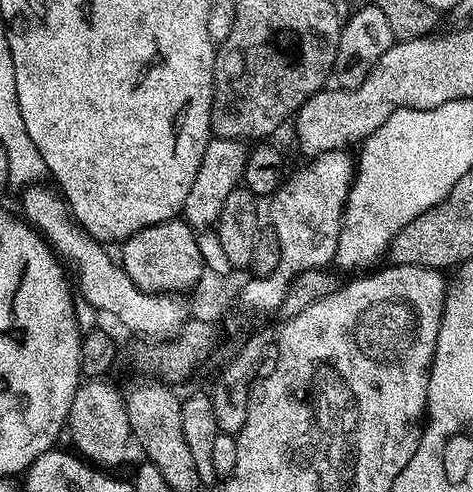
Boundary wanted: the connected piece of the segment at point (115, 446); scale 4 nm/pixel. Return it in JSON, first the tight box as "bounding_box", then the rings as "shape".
{"bounding_box":[66,379,132,467],"shape":[[[87,379],[76,389],[71,400],[71,409],[67,413],[66,428],[71,429],[71,437],[88,462],[99,467],[119,465],[127,457],[127,444],[132,444],[127,402],[122,392],[118,393],[103,379]]]}

